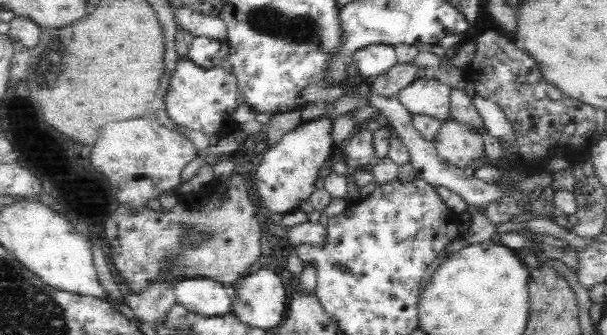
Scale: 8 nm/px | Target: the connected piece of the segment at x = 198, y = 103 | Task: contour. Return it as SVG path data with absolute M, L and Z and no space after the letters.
M188 55L178 58L175 72L170 77L167 92L163 96L163 108L173 123L189 130L201 131L209 139L221 139L238 129L235 110L243 104L247 106L247 98L239 90L238 78L233 71L227 72L220 65L202 68Z

